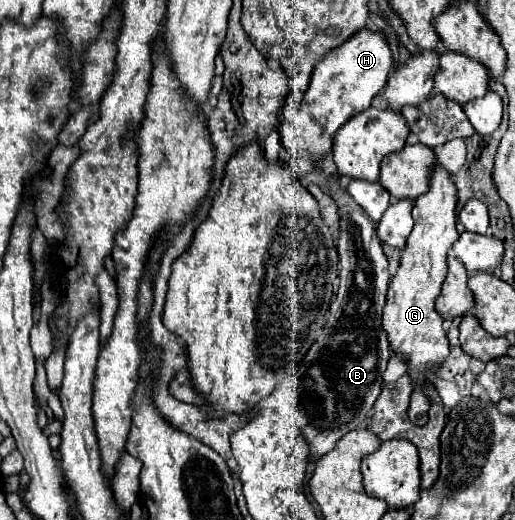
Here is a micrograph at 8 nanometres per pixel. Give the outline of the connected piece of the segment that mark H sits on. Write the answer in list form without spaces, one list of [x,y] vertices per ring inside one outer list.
[[[361,29],[355,37],[349,37],[343,45],[329,51],[313,69],[309,89],[303,95],[299,111],[293,115],[293,121],[285,119],[281,123],[281,141],[287,151],[295,149],[295,139],[301,137],[303,147],[311,153],[311,159],[325,157],[331,151],[335,133],[359,111],[369,109],[371,99],[387,85],[389,73],[393,69],[393,53],[389,39],[381,31]]]

